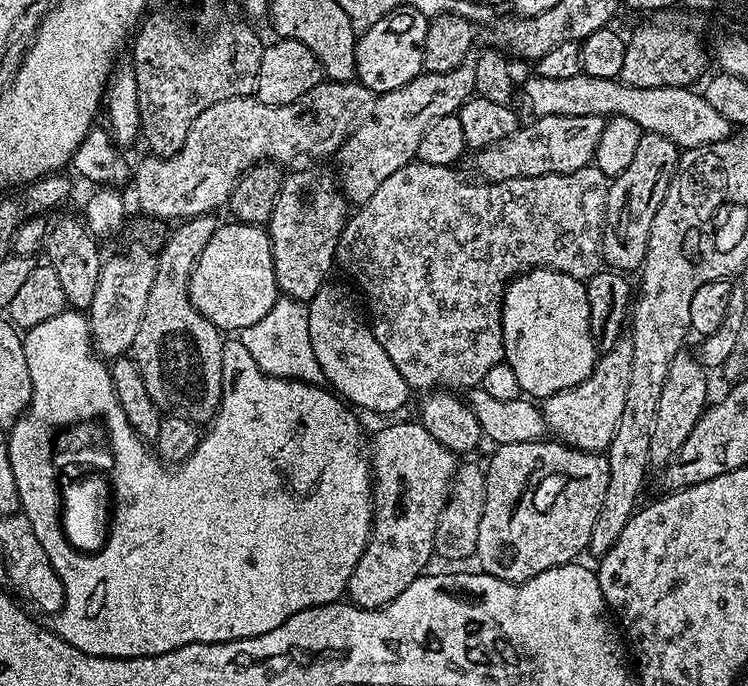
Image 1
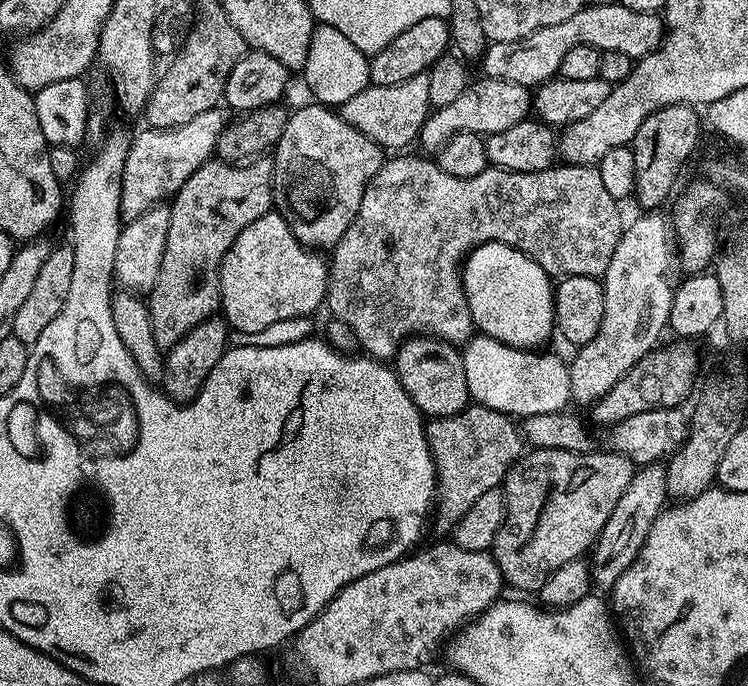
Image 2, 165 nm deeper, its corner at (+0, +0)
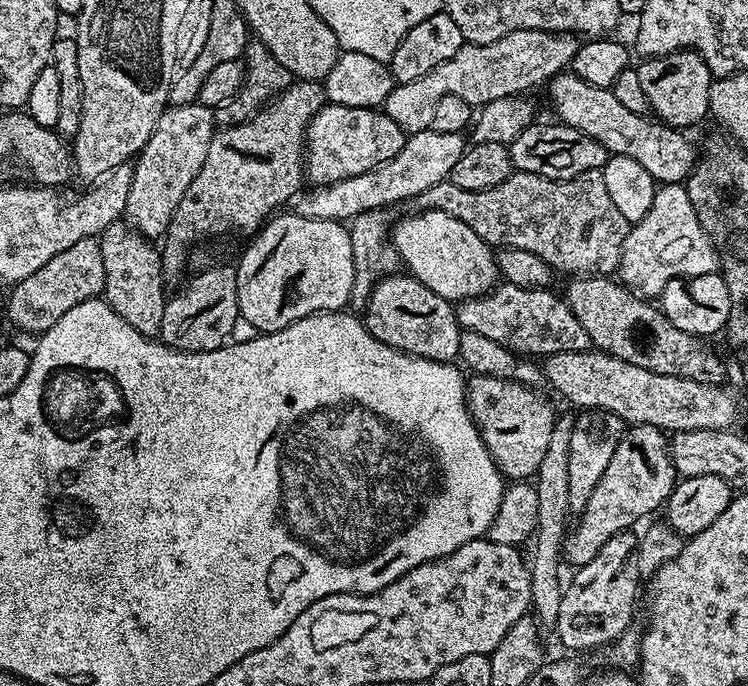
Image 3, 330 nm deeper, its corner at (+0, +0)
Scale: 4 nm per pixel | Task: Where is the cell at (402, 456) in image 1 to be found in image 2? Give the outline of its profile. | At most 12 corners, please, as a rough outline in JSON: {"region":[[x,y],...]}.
{"region":[[475,402],[424,425],[436,524],[451,533],[526,448],[513,417]]}

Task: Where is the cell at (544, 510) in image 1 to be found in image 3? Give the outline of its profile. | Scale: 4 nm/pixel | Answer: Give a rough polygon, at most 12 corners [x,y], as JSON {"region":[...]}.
{"region":[[631,425],[567,533],[567,563],[661,507],[677,483],[669,437]]}

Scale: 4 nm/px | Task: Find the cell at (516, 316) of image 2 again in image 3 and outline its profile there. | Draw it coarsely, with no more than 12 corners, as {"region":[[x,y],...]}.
{"region":[[437,208],[391,229],[403,267],[453,302],[498,283],[496,252]]}

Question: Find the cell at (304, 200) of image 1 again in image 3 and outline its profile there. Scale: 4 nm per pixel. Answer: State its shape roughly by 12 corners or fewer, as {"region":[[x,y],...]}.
{"region":[[325,103],[308,124],[307,183],[366,174],[402,150],[383,110]]}

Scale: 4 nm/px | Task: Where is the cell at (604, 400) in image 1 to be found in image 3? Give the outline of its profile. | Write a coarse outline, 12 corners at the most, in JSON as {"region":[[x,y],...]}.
{"region":[[684,184],[628,229],[618,280],[656,298],[720,257]]}

